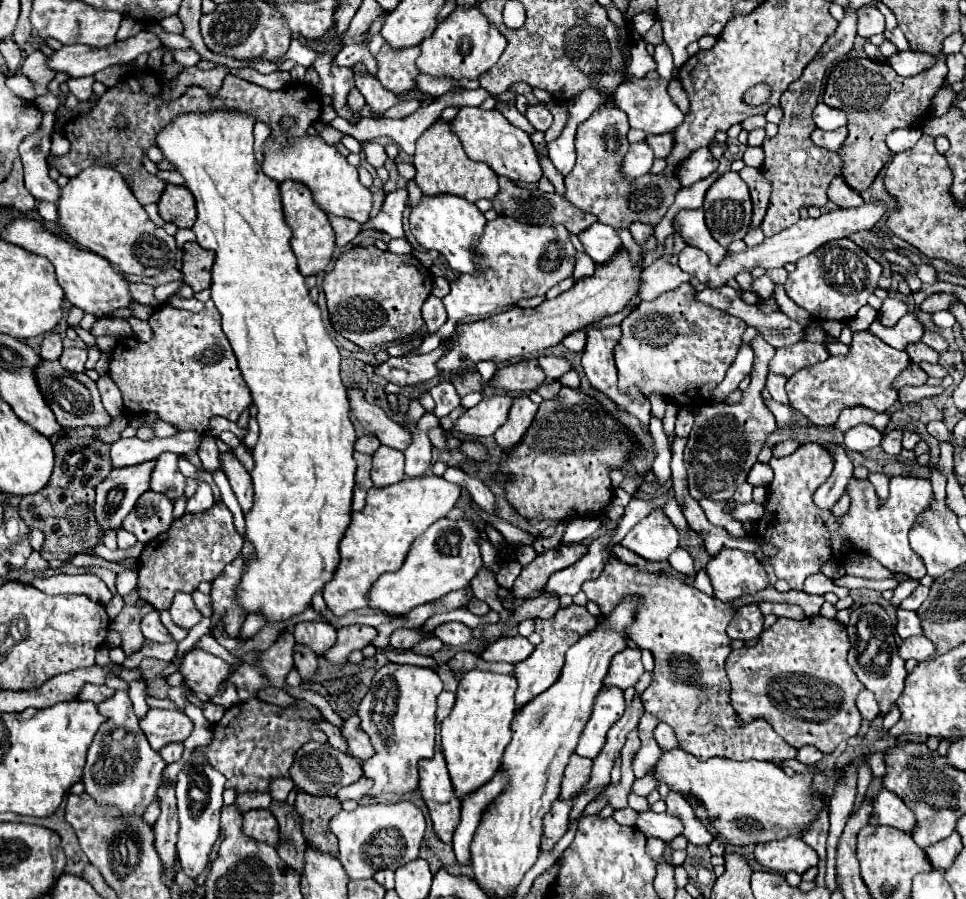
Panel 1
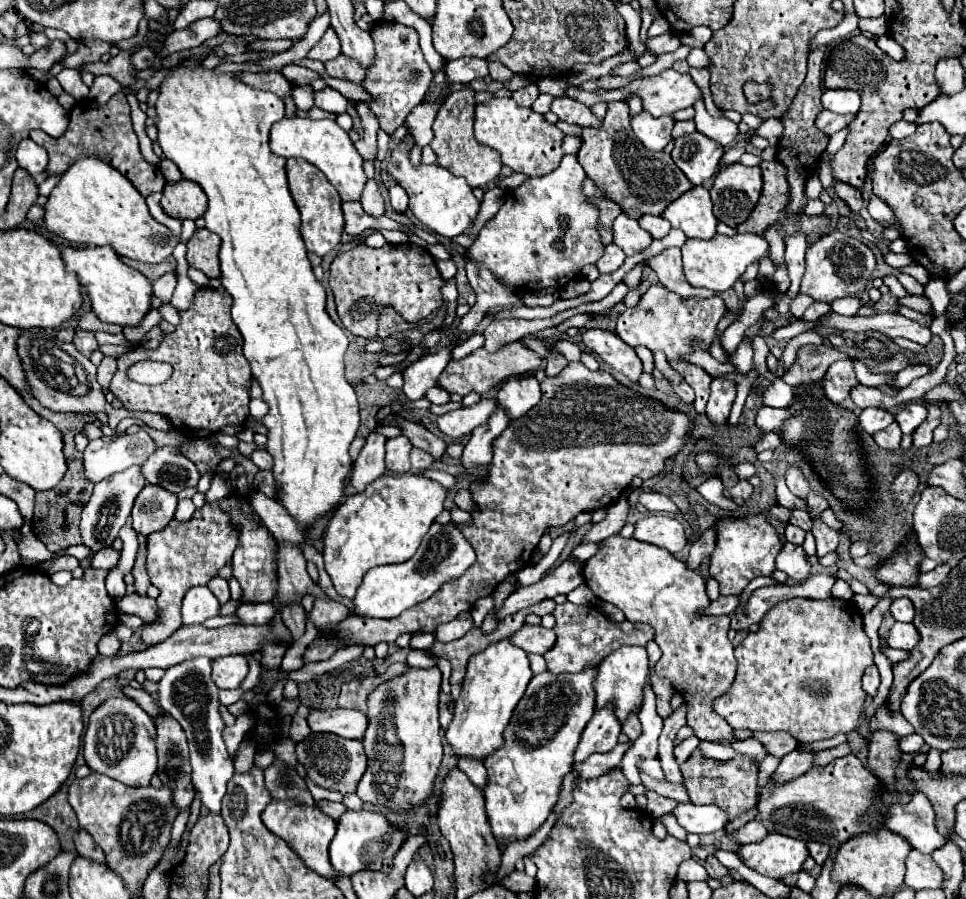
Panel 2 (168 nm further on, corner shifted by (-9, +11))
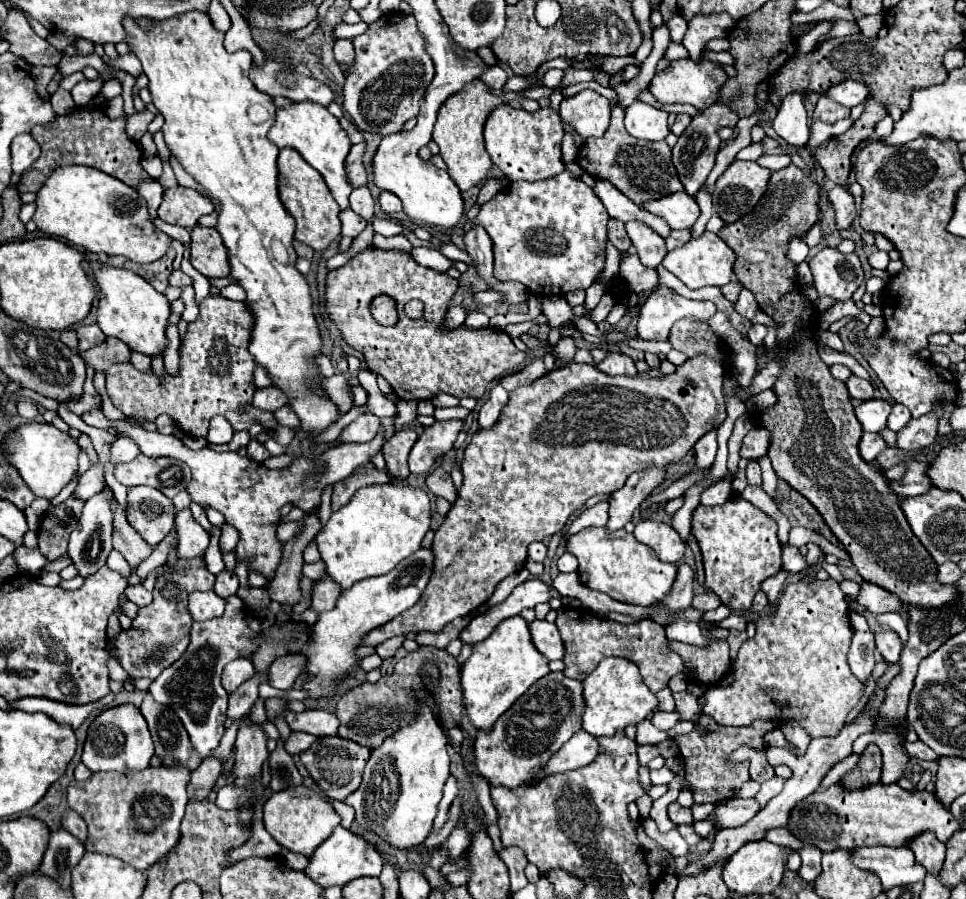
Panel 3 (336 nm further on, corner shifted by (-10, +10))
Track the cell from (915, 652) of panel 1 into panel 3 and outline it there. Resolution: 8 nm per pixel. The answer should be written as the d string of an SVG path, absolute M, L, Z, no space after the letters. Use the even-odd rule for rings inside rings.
M884 630L876 634L876 648L888 662L896 664L902 652L902 640L894 630Z

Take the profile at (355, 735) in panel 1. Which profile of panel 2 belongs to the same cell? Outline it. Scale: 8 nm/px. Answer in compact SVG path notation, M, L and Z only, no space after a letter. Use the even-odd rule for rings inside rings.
M311 709L307 715L307 723L311 731L315 733L335 733L345 739L363 739L367 717L353 709L333 709L333 711L321 711Z

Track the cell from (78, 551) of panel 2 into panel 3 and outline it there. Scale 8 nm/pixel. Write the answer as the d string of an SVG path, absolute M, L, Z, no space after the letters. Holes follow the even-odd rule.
M22 545L14 551L14 556L19 573L28 574L30 576L37 575L42 567L50 562L38 549L28 550Z

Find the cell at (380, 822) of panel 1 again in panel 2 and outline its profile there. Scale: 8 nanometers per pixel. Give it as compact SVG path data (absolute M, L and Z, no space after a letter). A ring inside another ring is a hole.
M345 811L337 821L337 833L329 845L329 861L333 863L333 869L339 875L347 875L347 877L363 869L377 871L383 859L395 857L395 853L399 851L405 839L407 839L407 833L403 829L391 827L385 815L371 813L371 811ZM365 857L371 863L363 863Z

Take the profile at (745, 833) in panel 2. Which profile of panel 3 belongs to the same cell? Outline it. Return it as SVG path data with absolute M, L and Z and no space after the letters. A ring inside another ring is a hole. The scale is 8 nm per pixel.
M772 828L770 832L766 832L766 840L768 842L774 842L774 844L782 844L782 846L790 846L794 850L800 850L802 848L802 842L798 838L794 838L790 834L790 830L786 828Z

